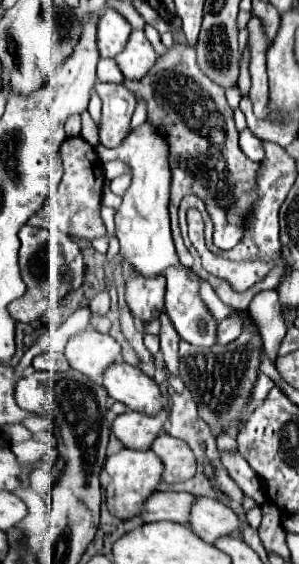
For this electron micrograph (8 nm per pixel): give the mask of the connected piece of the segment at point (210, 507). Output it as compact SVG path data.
M201 497L191 511L191 529L207 543L215 543L225 535L241 535L239 515L217 499Z

